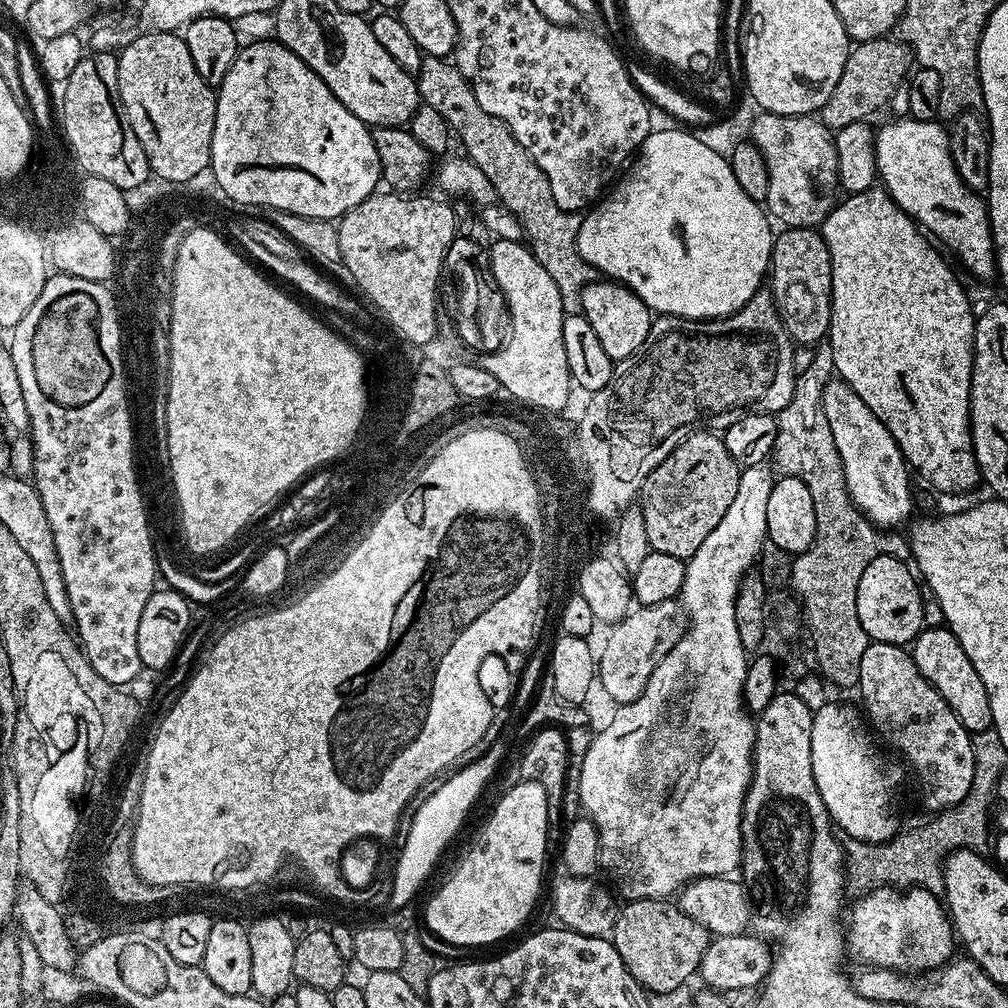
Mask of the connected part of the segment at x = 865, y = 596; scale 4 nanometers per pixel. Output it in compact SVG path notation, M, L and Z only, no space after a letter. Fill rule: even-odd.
M898 556L874 558L874 562L866 566L862 582L858 582L858 622L862 622L862 630L866 630L869 641L908 646L925 627L920 597L921 585L913 569L908 569L904 563Z

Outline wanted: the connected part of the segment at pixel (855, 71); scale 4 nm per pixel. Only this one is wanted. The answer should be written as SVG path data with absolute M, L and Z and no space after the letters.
M899 38L859 41L849 51L846 66L842 66L842 78L838 78L838 86L834 86L834 94L830 94L830 98L826 98L820 107L820 119L833 130L845 128L859 120L867 121L872 118L868 116L874 115L883 104L885 107L891 101L894 93L901 91L913 64L911 47Z

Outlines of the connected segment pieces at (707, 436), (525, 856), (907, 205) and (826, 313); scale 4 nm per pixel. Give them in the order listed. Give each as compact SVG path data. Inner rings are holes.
M701 430L685 438L651 472L642 489L642 507L651 551L674 554L674 558L682 561L687 561L689 556L693 556L698 546L706 542L710 530L714 530L714 526L722 522L726 510L730 510L730 502L734 502L734 494L738 494L741 471L741 465L737 464L730 450L726 450L723 435L712 430Z
M521 779L500 801L492 812L492 817L484 824L476 845L468 852L468 857L456 868L456 873L437 890L424 912L428 928L436 936L441 936L448 944L461 944L468 948L471 944L492 944L511 932L516 932L528 920L536 899L540 896L540 883L544 880L544 859L550 852L546 842L546 790L538 782Z
M896 118L893 124L882 125L874 136L876 175L884 191L892 195L892 201L906 215L911 216L929 237L939 241L949 253L952 251L964 263L966 271L973 272L976 276L995 277L998 272L996 244L992 240L992 224L988 220L988 206L985 197L969 189L959 177L958 170L955 169L955 164L951 160L948 133L949 129L936 120Z
M789 228L777 235L772 241L772 262L770 265L770 280L772 276L772 301L776 303L778 314L788 331L788 337L797 345L809 344L815 346L827 337L832 313L832 263L830 250L816 228Z

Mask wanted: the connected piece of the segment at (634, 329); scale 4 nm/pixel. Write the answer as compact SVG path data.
M597 278L586 285L580 295L580 310L590 322L590 326L594 326L594 334L598 334L602 347L605 348L606 354L610 354L614 362L625 360L630 354L634 354L634 350L642 346L642 342L646 342L646 334L650 334L650 326L654 319L652 309L646 306L646 302L642 302L638 294L634 294L625 284L611 278Z

